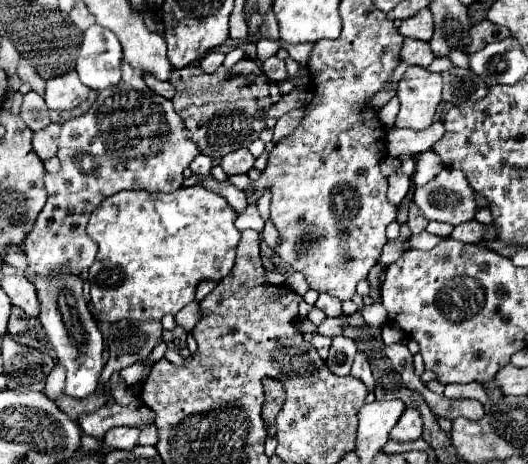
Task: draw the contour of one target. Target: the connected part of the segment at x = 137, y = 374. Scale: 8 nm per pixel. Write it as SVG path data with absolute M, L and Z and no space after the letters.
M137 362L137 364L133 364L133 366L127 366L127 368L123 368L121 372L119 372L119 378L127 384L127 386L133 386L143 374L145 374L145 364L143 362Z

